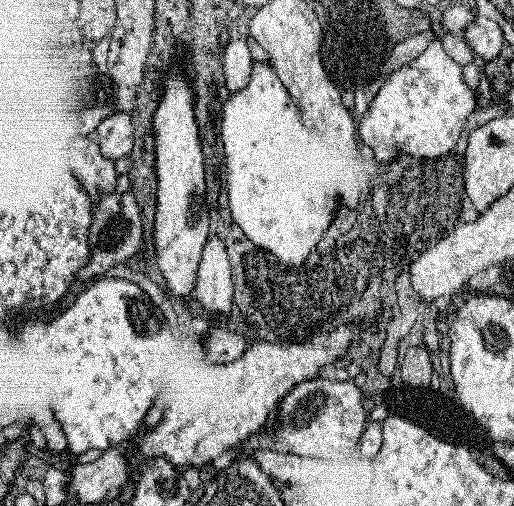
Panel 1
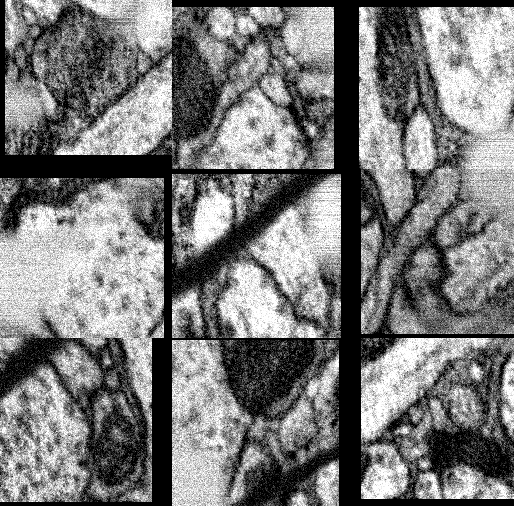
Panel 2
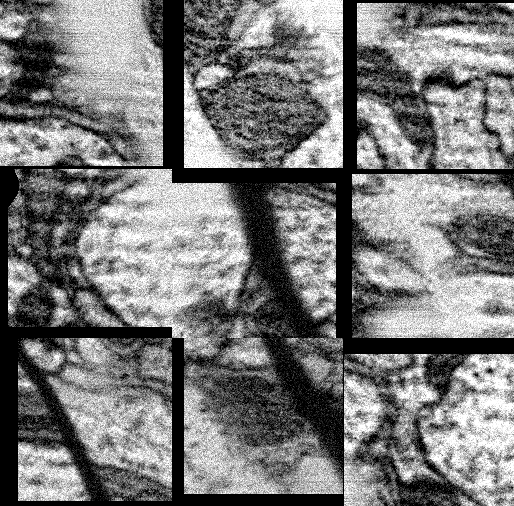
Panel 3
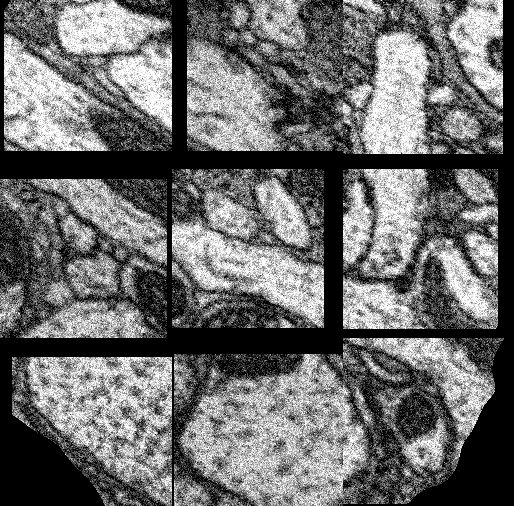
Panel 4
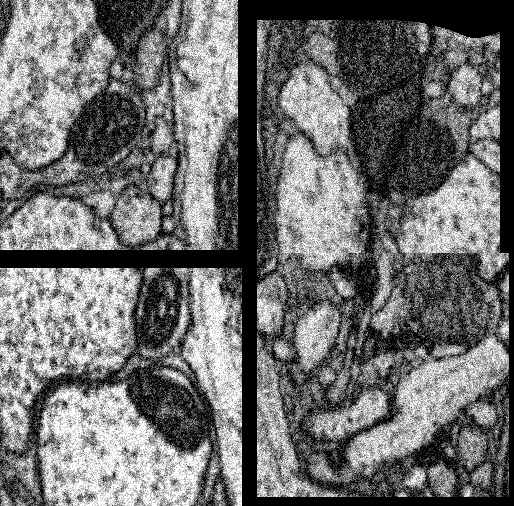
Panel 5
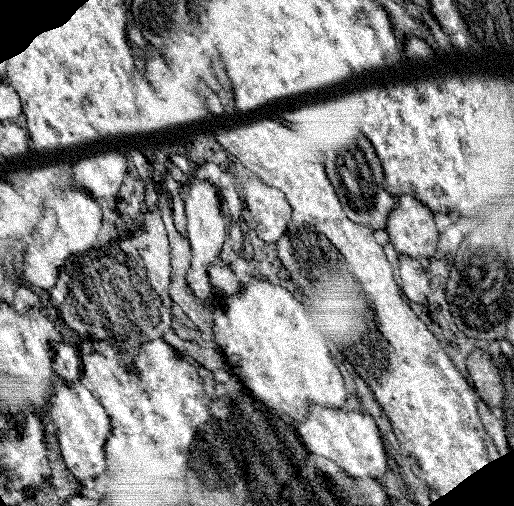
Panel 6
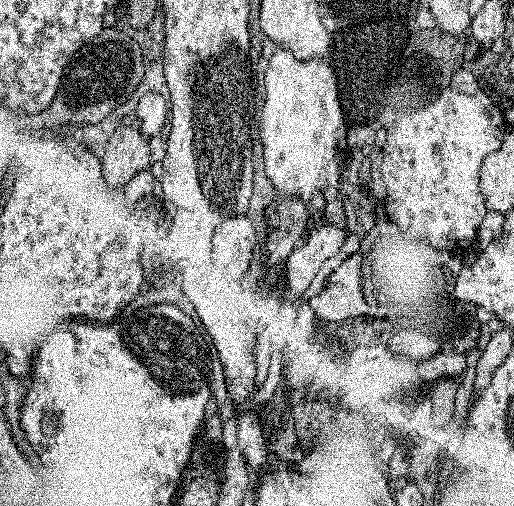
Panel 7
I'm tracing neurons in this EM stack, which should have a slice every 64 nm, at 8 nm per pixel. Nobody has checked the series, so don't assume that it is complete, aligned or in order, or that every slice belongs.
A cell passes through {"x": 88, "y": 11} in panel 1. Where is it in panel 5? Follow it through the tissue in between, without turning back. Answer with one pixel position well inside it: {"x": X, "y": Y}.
{"x": 150, "y": 55}

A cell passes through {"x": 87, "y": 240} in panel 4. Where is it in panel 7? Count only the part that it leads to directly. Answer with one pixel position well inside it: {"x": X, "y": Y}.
{"x": 151, "y": 113}

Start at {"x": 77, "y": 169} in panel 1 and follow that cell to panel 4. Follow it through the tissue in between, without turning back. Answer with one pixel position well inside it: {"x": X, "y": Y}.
{"x": 96, "y": 276}

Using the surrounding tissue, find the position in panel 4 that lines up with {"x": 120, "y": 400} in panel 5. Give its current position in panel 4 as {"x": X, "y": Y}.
{"x": 218, "y": 391}

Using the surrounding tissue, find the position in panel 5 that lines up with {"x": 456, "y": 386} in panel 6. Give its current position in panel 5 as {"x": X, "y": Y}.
{"x": 182, "y": 62}

